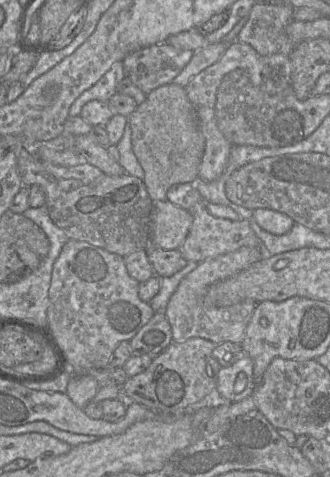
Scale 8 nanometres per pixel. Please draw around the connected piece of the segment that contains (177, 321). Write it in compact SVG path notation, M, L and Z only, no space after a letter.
M243 246L233 252L209 258L199 263L193 271L189 272L179 283L164 311L171 326L172 340L183 342L190 338L203 338L214 344L223 342L241 344L246 326L251 319L257 302L253 299L245 299L227 307L215 308L205 306L203 298L207 289L213 283L234 276L261 260L264 254L262 246Z

